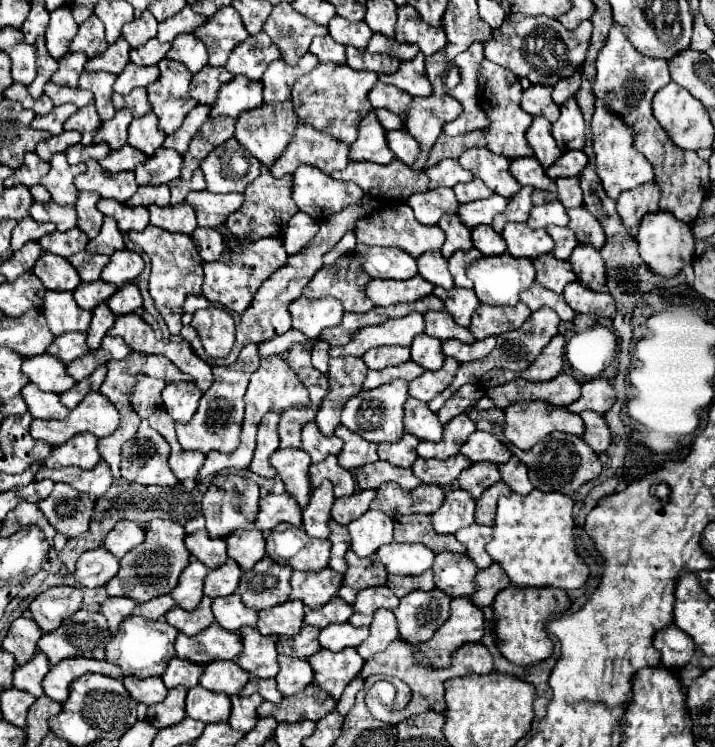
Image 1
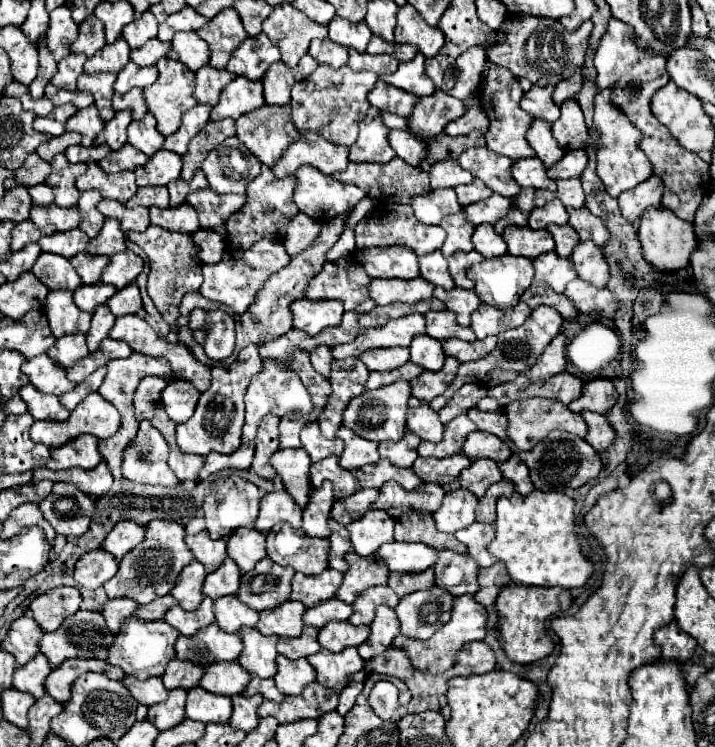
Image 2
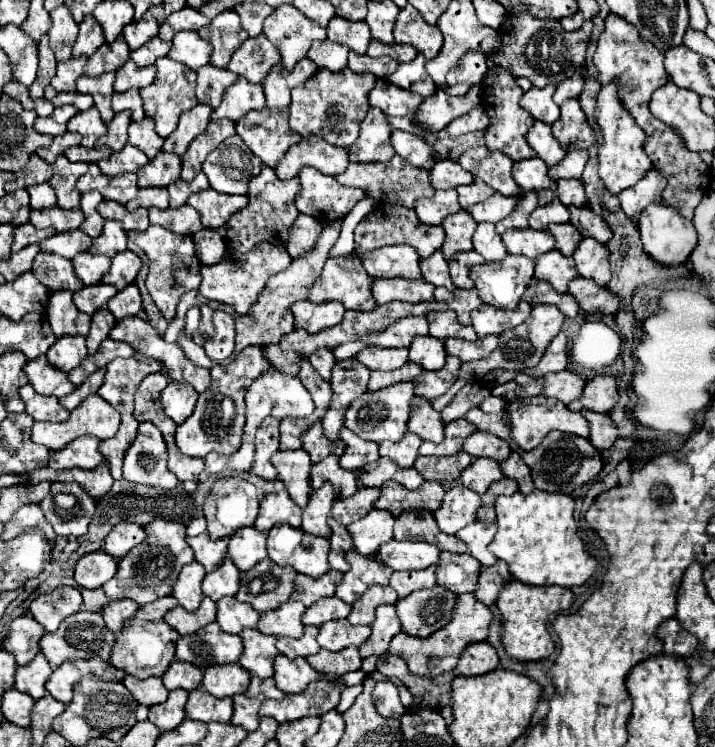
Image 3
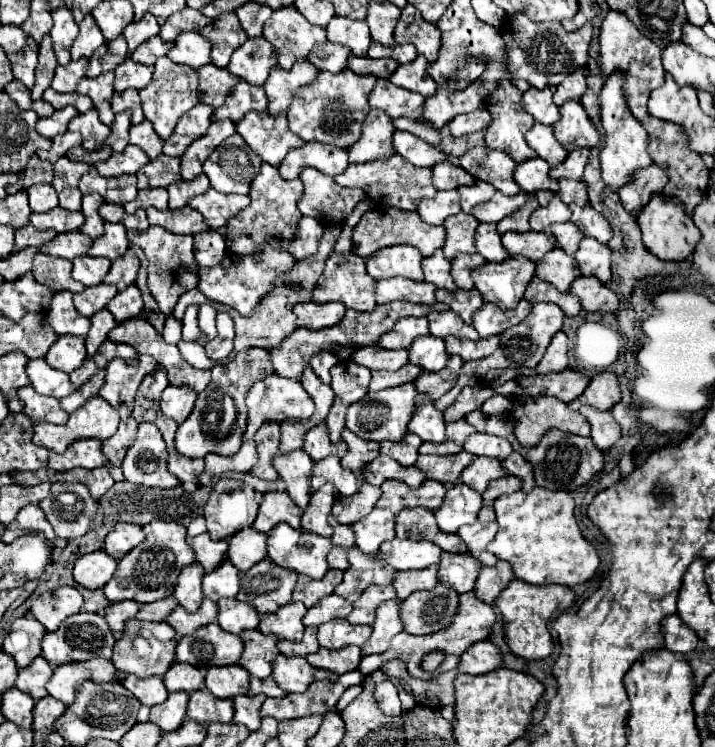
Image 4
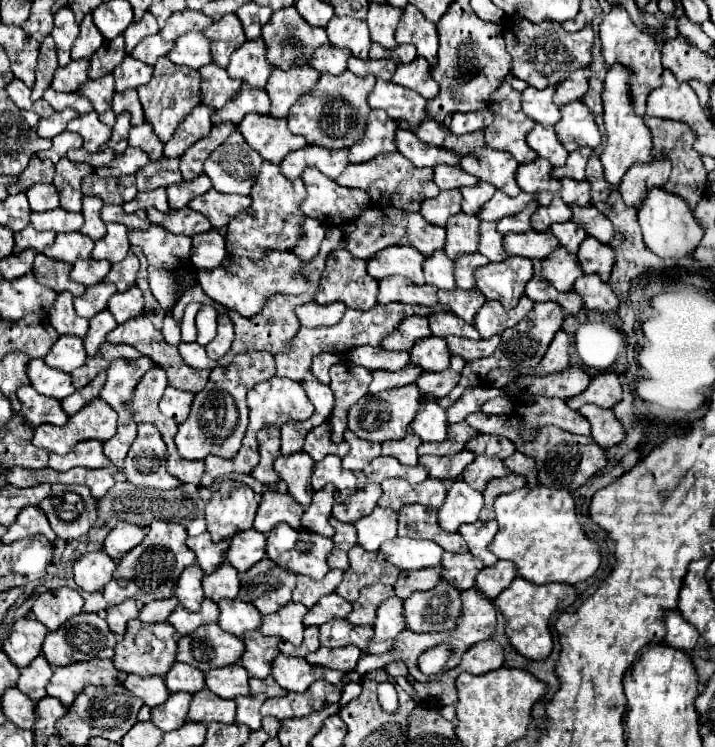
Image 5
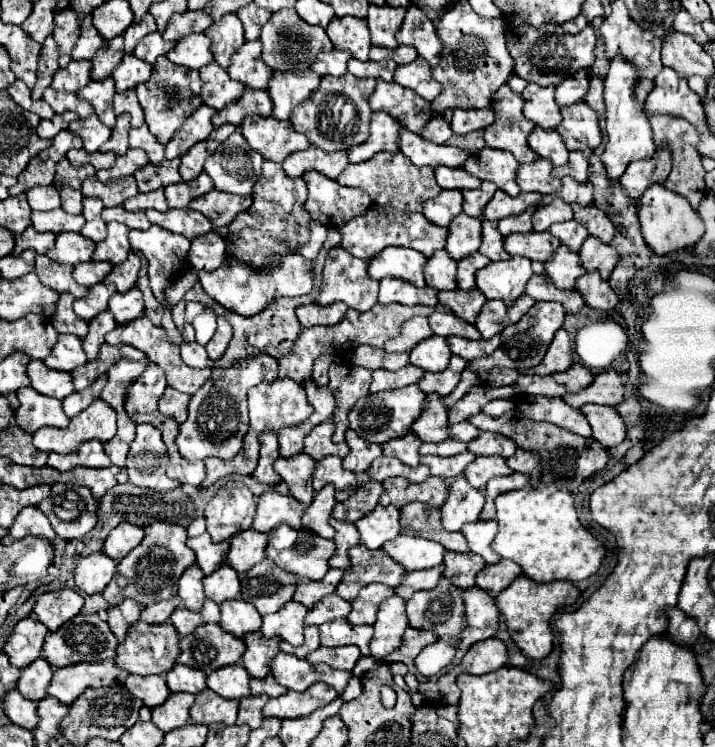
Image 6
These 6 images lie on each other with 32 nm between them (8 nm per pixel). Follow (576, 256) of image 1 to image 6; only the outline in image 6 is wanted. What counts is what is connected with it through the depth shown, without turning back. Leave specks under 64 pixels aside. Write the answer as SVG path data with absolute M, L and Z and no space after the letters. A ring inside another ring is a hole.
M588 236L588 240L584 240L578 256L580 256L582 266L588 272L596 270L596 272L600 272L600 276L604 280L610 278L616 262L618 262L618 252L610 244L604 244L604 242L596 240L594 236Z

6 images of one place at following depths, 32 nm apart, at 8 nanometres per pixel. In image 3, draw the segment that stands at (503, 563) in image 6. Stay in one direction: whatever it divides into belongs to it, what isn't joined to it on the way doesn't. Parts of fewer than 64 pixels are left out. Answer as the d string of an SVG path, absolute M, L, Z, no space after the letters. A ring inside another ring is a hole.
M498 560L494 566L480 568L480 578L478 578L478 588L474 592L476 600L480 600L486 606L492 606L498 598L498 592L512 580L508 572L508 564Z

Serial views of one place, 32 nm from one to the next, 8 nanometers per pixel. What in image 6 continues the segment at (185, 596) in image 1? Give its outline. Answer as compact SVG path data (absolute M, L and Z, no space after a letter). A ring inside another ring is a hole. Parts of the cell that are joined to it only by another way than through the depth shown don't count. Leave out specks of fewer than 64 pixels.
M196 564L188 566L178 580L178 598L192 612L200 612L202 604L206 600L202 580L204 580L204 572L200 572L200 568L196 568Z

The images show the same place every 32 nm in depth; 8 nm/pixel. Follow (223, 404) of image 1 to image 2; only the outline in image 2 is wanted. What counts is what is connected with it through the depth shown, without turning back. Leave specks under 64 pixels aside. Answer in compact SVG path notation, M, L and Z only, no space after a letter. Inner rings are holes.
M249 344L238 354L236 362L230 366L214 366L212 368L212 386L200 396L194 416L176 426L176 441L182 452L206 456L208 452L232 454L240 446L240 434L244 424L244 392L250 384L254 372L258 372L262 364L259 346Z

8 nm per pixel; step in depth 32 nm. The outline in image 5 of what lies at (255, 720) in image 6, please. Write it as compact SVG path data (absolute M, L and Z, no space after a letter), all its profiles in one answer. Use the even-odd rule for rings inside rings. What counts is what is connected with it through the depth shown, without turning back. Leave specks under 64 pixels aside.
M238 696L236 698L236 724L246 724L250 730L260 728L260 706L264 704L266 696Z

